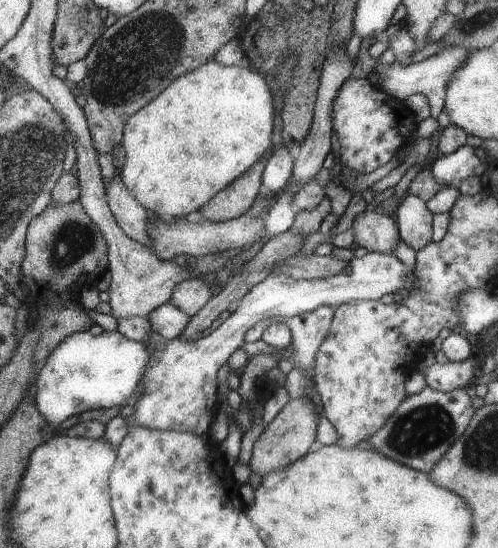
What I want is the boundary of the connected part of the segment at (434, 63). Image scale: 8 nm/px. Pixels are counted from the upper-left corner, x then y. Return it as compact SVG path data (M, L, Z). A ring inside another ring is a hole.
M444 46L436 54L433 54L426 59L410 63L403 66L394 60L391 64L383 66L379 59L375 59L374 68L367 74L366 79L373 81L375 86L386 92L392 97L404 100L412 94L422 94L427 99L427 112L429 117L436 118L443 108L445 100L445 87L453 73L466 61L466 58L471 54L471 51L460 46Z

